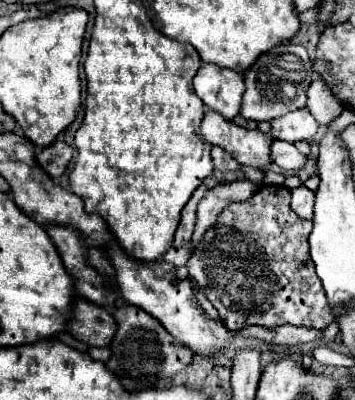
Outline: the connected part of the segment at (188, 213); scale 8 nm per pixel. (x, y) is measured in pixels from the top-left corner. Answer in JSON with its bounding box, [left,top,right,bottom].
[163,184,209,266]

